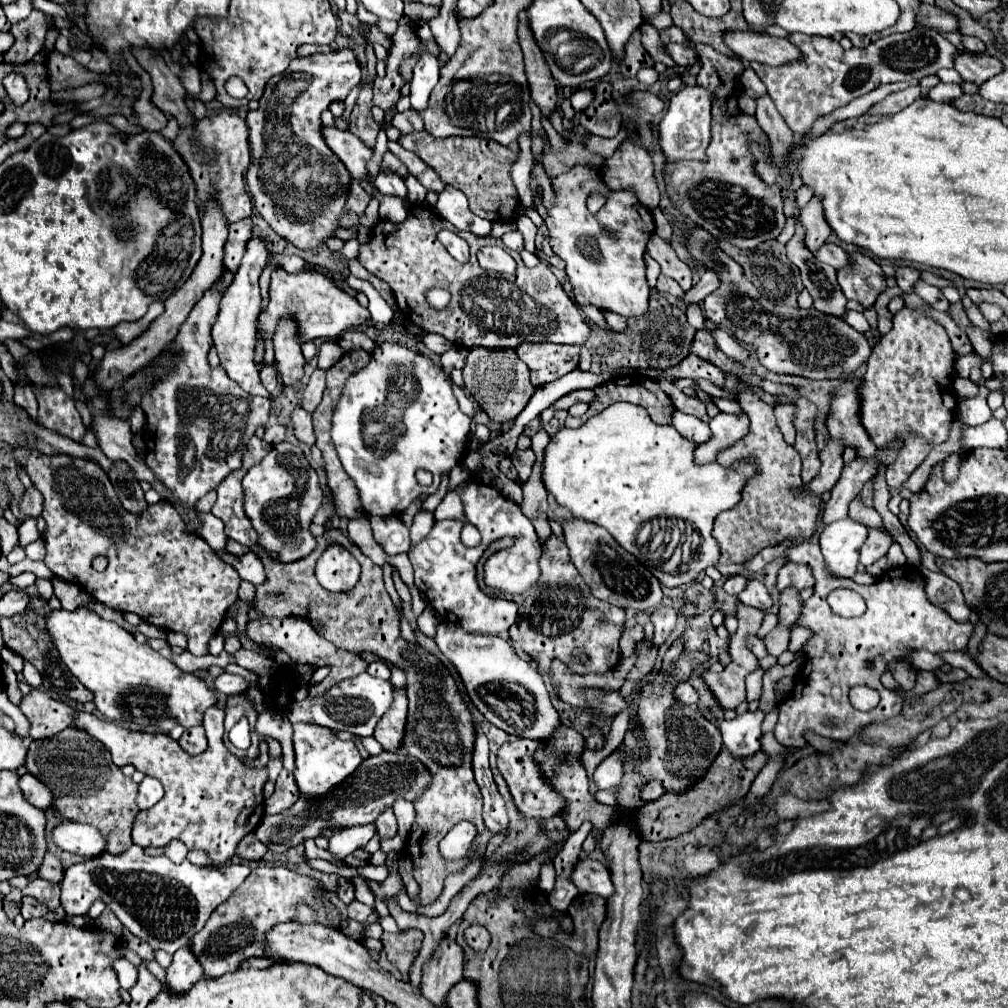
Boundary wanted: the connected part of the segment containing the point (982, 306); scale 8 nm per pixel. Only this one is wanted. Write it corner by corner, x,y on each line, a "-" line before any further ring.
981,302
978,305
982,315
989,321
998,321
1000,317
1002,317
1004,314
1001,312
1001,309
994,305
987,302

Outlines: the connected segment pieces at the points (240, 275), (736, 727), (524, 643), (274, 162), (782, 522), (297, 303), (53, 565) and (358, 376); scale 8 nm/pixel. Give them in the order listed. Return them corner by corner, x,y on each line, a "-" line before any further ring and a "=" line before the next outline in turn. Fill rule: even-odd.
252,237
250,243
248,243
248,249
246,249
246,255
242,259
242,265
240,265
238,273
234,275
232,285
226,289
226,293
220,299
220,313
218,313
216,323
212,327
214,347
218,349
220,365
224,367
228,377
232,381
236,381
246,393
262,395
262,397
270,397
270,393
260,385
258,369
256,369
252,357
254,357
254,343
256,343
254,323
258,319
260,301
262,301
260,287
258,287
258,277
260,277
260,273
264,269
266,255
268,255
268,249
266,249
264,241
258,239
258,237
=
756,707
754,711
746,711
744,715
736,715
730,721
720,723
722,739
736,757
748,757
750,753
756,753
760,749
760,737
762,737
762,721
766,713
=
550,535
542,543
538,587
530,587
522,593
506,593
506,599
514,601
520,609
520,621
510,627
510,639
532,657
532,665
538,671
548,673
550,663
560,659
568,663
574,673
608,673
620,661
618,639
624,631
624,609
592,597
588,585
580,577
578,569
568,557
568,549
556,535
-
582,649
588,661
582,663
574,651
=
340,49
340,51
334,51
334,53
314,53
314,55
308,55
308,57
296,58
291,61
284,73
274,76
266,83
264,95
262,95
262,99
260,99
260,109
248,111
248,115
246,115
246,123
248,123
248,145
250,145
252,163
250,163
248,171
246,171
246,175
244,175
244,179
246,179
248,189
250,189
250,193
252,193
254,201
256,201
256,209
258,209
258,213
268,221
268,225
270,225
278,235
282,235
284,239
288,239
290,243
294,243
296,247
300,247
300,249
304,249
304,251
314,249
314,247
318,247
318,245
324,245
322,241
324,241
326,237
332,237
334,229
338,227
338,225
336,225
336,219
348,211
348,209
344,207
344,203
346,203
346,197
344,197
344,195
348,193
350,173
344,169
344,165
340,163
340,159
328,149
328,145
324,145
324,139
322,139
322,133
320,133
320,131
322,131
320,113
326,111
330,103
334,103
334,101
344,101
344,99
348,97
350,89
360,83
360,79
362,79
362,69
360,69
360,65
358,65
356,55
354,55
352,49
-
297,75
298,85
296,85
296,83
292,85
292,83
290,83
292,79
282,79
284,76
297,77
=
746,387
738,393
742,411
750,417
750,433
718,453
716,461
724,467
736,459
754,457
760,465
758,477
750,479
742,491
742,501
722,511
714,521
714,539
720,545
720,563
744,563
758,555
764,547
780,545
784,541
804,541
816,533
816,519
820,513
820,497
804,491
800,479
800,455
786,445
776,425
774,409
762,401
762,397
=
284,269
272,271
272,283
270,283
270,303
268,309
260,315
260,329
266,345
264,363
268,365
274,357
272,351
272,333
276,329
278,317
292,315
300,321
300,341
312,341
316,337
334,339
346,329
358,327
358,325
374,325
370,319
370,311
362,307
354,297
350,297
344,289
340,289
332,279
320,275
320,273
286,273
=
20,445
12,447
12,453
18,467
28,473
30,481
44,497
44,563
52,569
52,573
64,581
76,581
84,591
88,591
106,607
120,609
124,613
130,611
156,627
184,633
188,637
188,651
192,655
208,655
208,641
212,639
212,635
218,633
226,611
238,599
240,577
234,567
224,561
218,561
216,553
204,539
188,537
184,533
184,519
166,499
148,505
142,513
126,511
112,483
108,481
108,475
96,461
68,455
44,455
32,447
-
98,555
108,557
108,567
104,573
92,569
92,559
=
386,339
382,343
376,343
376,347
370,353
370,359
372,361
368,365
364,365
360,371
348,377
332,415
330,435
344,471
358,489
362,509
368,515
400,515
420,495
436,493
440,485
440,475
448,473
458,463
458,459
464,457
468,449
472,421
468,415
460,411
458,399
454,397
452,385
444,369
438,367
426,355
-
418,469
426,469
434,475
432,485
418,485
414,477

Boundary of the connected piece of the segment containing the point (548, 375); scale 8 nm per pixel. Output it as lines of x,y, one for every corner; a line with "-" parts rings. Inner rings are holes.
524,343
516,347
518,357
530,367
532,385
542,387
554,379
574,371
580,363
578,345
556,345
556,343

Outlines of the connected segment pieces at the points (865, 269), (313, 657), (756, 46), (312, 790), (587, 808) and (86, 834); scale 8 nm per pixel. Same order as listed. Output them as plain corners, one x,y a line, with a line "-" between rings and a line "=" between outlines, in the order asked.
854,253
848,267
838,269
838,283
846,299
854,299
864,307
872,307
876,297
886,289
886,277
880,265
864,253
=
288,617
284,621
264,621
264,619
256,619
256,621
250,621
250,639
256,641
256,643
274,643
278,645
280,649
284,649
292,660
299,664
313,664
316,667
330,667
331,674
327,676
316,687
309,687
309,696
317,697
322,695
324,691
327,691
330,687
346,679
346,677
354,677
358,673
364,673
368,663
358,655
358,653
352,653
352,651
346,651
346,649
338,649
336,645
332,645
330,641
324,641
324,637
320,637
312,625
308,625
308,621
300,621
300,617
=
734,31
726,33
724,41
740,59
758,61
770,67
788,65
802,59
800,49
788,39
778,39
752,31
=
294,723
294,749
296,749
294,777
304,797
322,797
336,783
344,781
344,777
354,773
356,765
360,765
362,761
354,741
340,741
332,729
310,723
=
560,725
534,753
534,761
546,783
566,801
566,807
562,809
562,819
566,821
568,831
576,831
584,821
590,821
594,827
598,827
598,831
602,831
604,825
612,821
612,813
616,813
616,807
606,807
600,805
596,799
592,799
588,791
588,775
582,765
582,751
584,751
584,737
574,729
=
66,821
54,829
52,837
60,849
78,853
86,859
96,859
106,853
106,839
92,825

